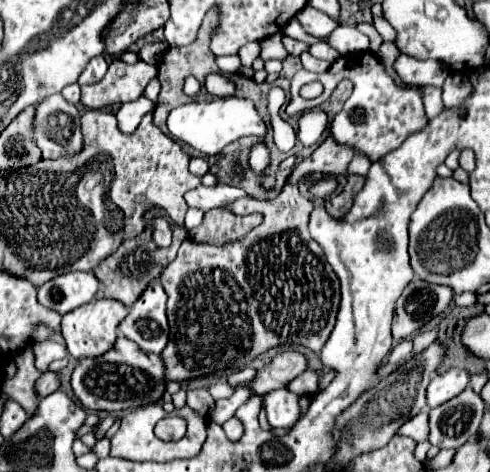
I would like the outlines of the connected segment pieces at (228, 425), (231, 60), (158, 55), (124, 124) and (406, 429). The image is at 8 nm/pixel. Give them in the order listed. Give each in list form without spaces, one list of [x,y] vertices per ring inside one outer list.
[[[229,418],[225,424],[223,424],[225,432],[229,434],[231,440],[239,440],[239,436],[243,434],[243,424],[237,420],[237,418]]]
[[[217,56],[215,62],[217,62],[219,70],[225,74],[235,74],[235,70],[241,66],[239,56]]]
[[[157,41],[142,47],[139,50],[138,55],[144,62],[157,67],[168,48],[169,44],[166,41]]]
[[[141,96],[139,100],[135,102],[129,102],[129,104],[123,104],[121,110],[117,112],[117,120],[119,120],[119,128],[125,132],[125,134],[131,134],[135,132],[135,128],[139,126],[141,122],[141,116],[151,112],[155,108],[155,102]]]
[[[417,414],[413,418],[409,418],[405,424],[401,424],[401,428],[397,430],[399,436],[411,436],[417,442],[423,442],[425,436],[429,434],[427,428],[427,416],[425,414]]]

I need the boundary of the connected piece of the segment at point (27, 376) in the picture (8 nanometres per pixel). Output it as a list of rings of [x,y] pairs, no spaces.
[[[31,346],[17,352],[15,364],[17,364],[19,370],[17,370],[17,374],[13,378],[3,382],[1,392],[11,396],[13,400],[17,400],[25,408],[25,412],[29,416],[33,416],[39,402],[41,402],[41,398],[35,392],[35,382],[39,380],[41,372],[33,366],[33,350],[31,350]]]

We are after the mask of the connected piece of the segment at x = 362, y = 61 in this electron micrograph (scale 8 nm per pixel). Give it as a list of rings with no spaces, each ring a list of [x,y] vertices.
[[[361,52],[361,54],[347,54],[337,58],[331,68],[323,74],[315,74],[313,78],[319,80],[325,90],[321,96],[313,98],[313,100],[305,100],[301,98],[299,90],[303,84],[311,82],[311,72],[303,70],[299,74],[303,76],[293,76],[291,78],[291,102],[287,106],[287,114],[301,114],[305,110],[313,110],[317,108],[321,102],[325,102],[331,92],[337,88],[337,84],[347,78],[353,82],[353,94],[349,96],[349,100],[345,102],[343,110],[337,114],[337,118],[331,122],[331,134],[337,138],[337,142],[341,144],[349,144],[353,146],[357,152],[363,152],[373,160],[379,160],[381,156],[389,154],[391,150],[399,148],[409,134],[419,132],[427,126],[427,116],[425,116],[425,108],[423,108],[423,94],[419,88],[403,88],[397,86],[397,82],[385,72],[385,66],[381,64],[381,60],[377,58],[377,66],[373,66],[373,58],[377,58],[377,54],[373,52]]]

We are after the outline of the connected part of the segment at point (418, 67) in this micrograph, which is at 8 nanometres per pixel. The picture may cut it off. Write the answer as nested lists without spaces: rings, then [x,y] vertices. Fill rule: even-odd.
[[[399,54],[393,70],[397,72],[397,76],[405,84],[415,84],[418,86],[433,85],[441,88],[446,76],[446,70],[443,68],[442,63],[436,60],[417,60],[405,54]],[[439,78],[439,79],[434,79]]]

